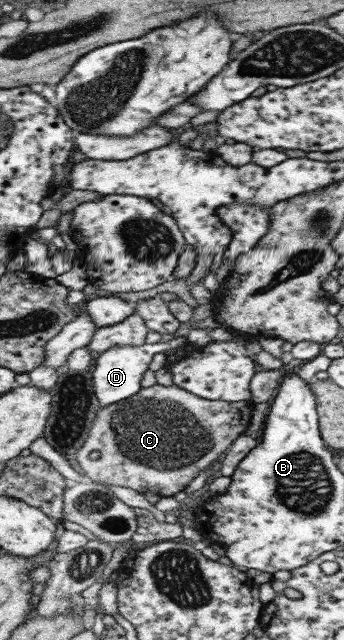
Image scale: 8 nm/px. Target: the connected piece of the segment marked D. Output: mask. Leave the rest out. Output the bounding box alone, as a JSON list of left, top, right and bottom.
[93,337,186,408]

